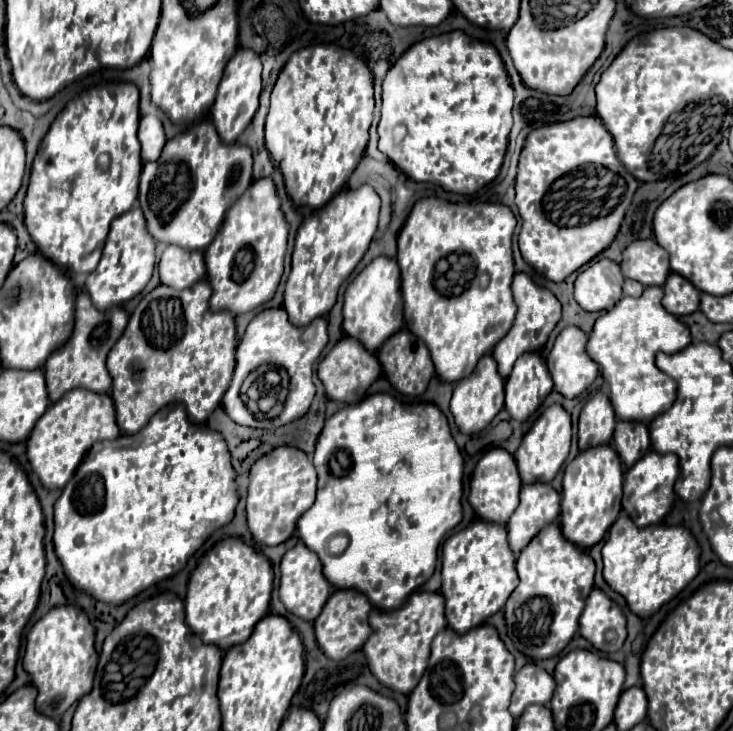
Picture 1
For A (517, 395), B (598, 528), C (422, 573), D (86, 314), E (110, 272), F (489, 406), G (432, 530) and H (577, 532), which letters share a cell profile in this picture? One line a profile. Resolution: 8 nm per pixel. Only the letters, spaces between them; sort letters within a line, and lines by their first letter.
A
B H
C G
D
E
F

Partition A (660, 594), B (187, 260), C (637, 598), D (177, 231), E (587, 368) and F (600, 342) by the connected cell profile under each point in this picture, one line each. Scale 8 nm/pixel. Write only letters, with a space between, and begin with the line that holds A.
A C
B
D
E
F

